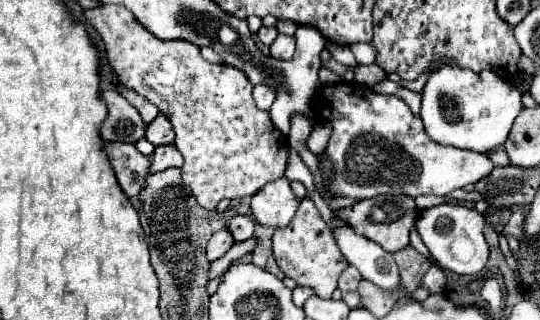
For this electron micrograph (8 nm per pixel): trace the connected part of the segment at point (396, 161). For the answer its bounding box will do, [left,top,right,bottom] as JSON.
[312,83,494,199]

